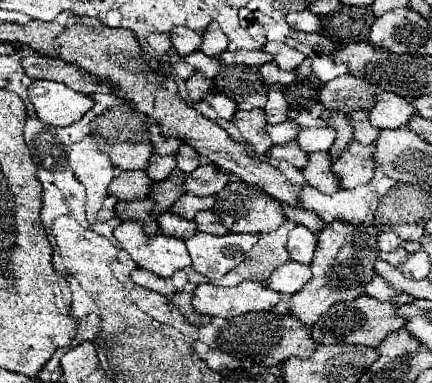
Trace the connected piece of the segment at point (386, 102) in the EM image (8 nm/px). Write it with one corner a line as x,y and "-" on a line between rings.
383,92
377,96
377,104
369,110
369,114
373,126
377,128
401,128
415,116
415,108
403,96

